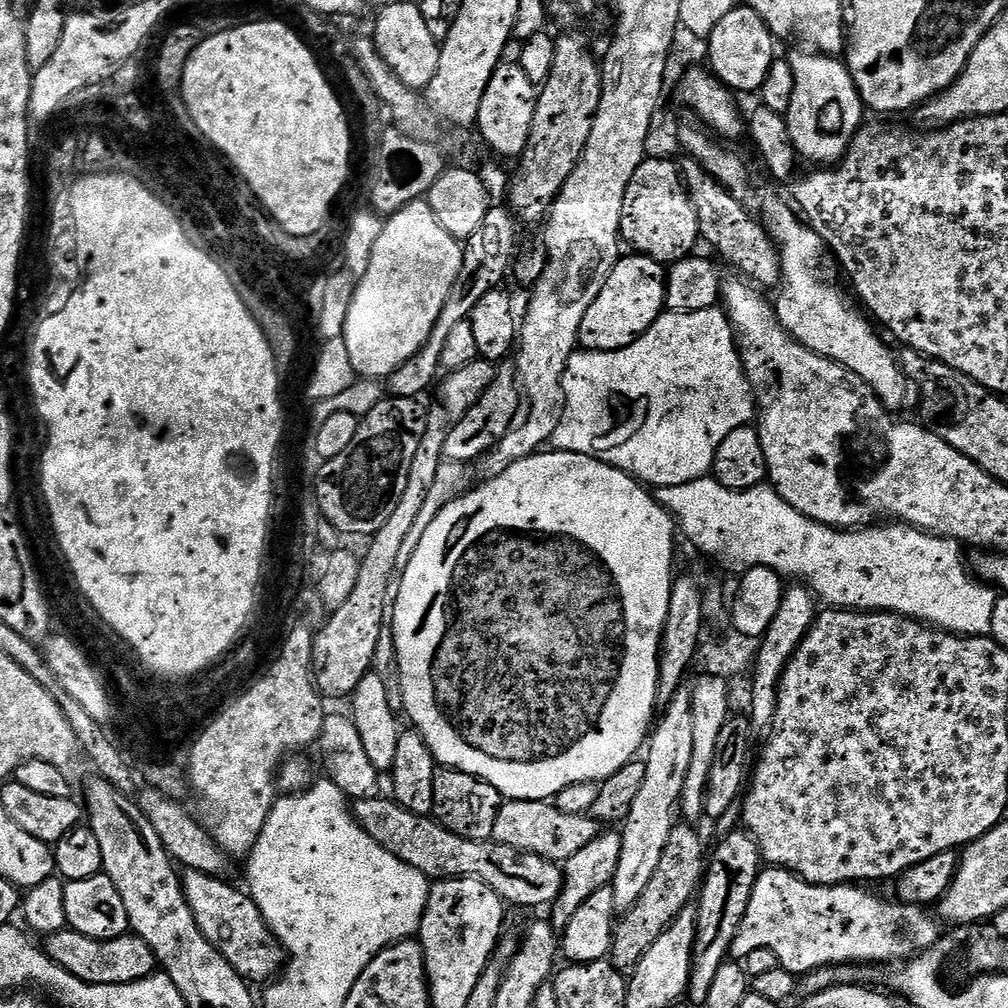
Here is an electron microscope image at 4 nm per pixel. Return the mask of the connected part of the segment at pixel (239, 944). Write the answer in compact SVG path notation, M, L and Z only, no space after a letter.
M191 870L185 871L182 876L184 897L202 930L202 934L206 934L206 938L220 951L222 958L226 958L226 962L230 962L230 966L234 966L234 970L238 970L238 974L243 980L247 980L253 985L267 985L277 979L285 967L286 953L284 947L281 946L280 941L270 930L270 926L262 918L260 907L254 903L251 895L244 890L239 892L234 885L227 884L228 882L227 879L219 876L207 876Z

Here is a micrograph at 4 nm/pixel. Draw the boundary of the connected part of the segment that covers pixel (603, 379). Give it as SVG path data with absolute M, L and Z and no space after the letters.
M717 306L710 310L694 310L694 314L678 314L667 310L661 312L658 319L630 346L620 348L617 352L590 352L577 350L572 353L570 362L566 366L564 375L564 413L562 422L558 426L554 440L561 449L577 452L583 456L595 456L596 459L635 476L641 484L653 489L666 486L682 486L682 482L694 482L712 471L714 454L718 454L718 446L734 430L747 428L757 419L758 409L752 394L752 387L748 384L748 376L744 373L744 363L740 361L738 341L732 330L732 323L728 321L728 313L723 307Z

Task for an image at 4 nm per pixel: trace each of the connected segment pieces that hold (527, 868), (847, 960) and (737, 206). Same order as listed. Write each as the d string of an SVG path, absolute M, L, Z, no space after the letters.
M375 794L354 804L356 822L394 858L414 866L429 881L481 880L490 890L499 894L509 905L521 904L524 908L550 906L564 888L564 870L555 860L547 860L533 852L523 852L514 846L496 840L471 840L451 832L432 816L410 814L395 800Z
M765 867L754 886L746 918L742 918L742 926L732 943L731 955L742 958L753 950L774 950L780 959L780 967L807 974L833 966L888 964L891 960L907 962L940 941L941 925L933 913L933 917L928 913L931 911L918 904L902 904L896 898L883 900L864 888L867 887L856 884L811 884L786 868Z
M686 156L680 160L678 167L688 188L688 196L694 202L695 212L698 214L701 239L716 248L719 254L734 267L738 268L743 277L762 288L766 286L777 287L783 276L781 274L781 262L779 249L776 248L763 225L751 217L752 214L737 199L734 199L729 192L717 182L712 175L694 158Z

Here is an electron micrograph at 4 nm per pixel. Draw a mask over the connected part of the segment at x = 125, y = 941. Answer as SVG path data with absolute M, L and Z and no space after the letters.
M65 930L47 937L42 947L50 959L62 966L62 970L74 974L74 978L82 978L87 984L129 984L153 975L158 968L150 946L134 934L113 940L95 940L81 932Z

